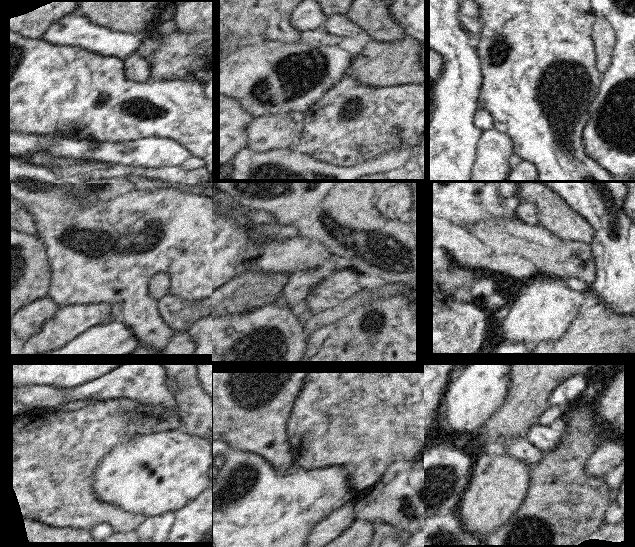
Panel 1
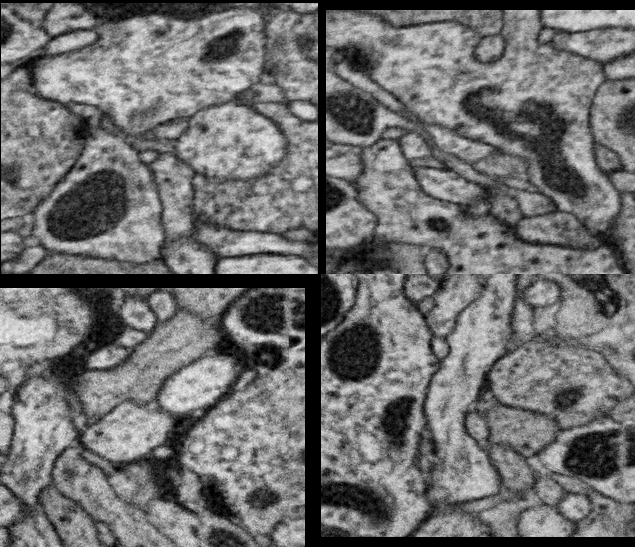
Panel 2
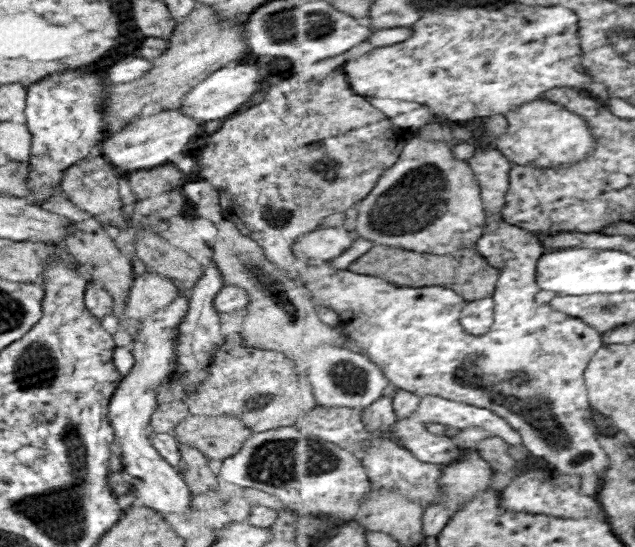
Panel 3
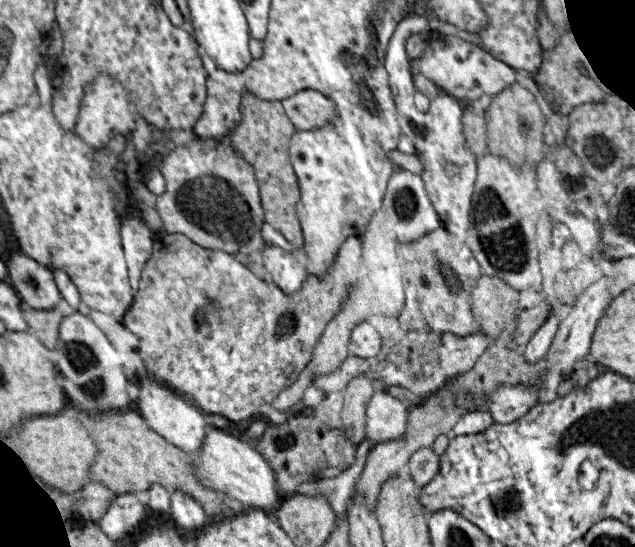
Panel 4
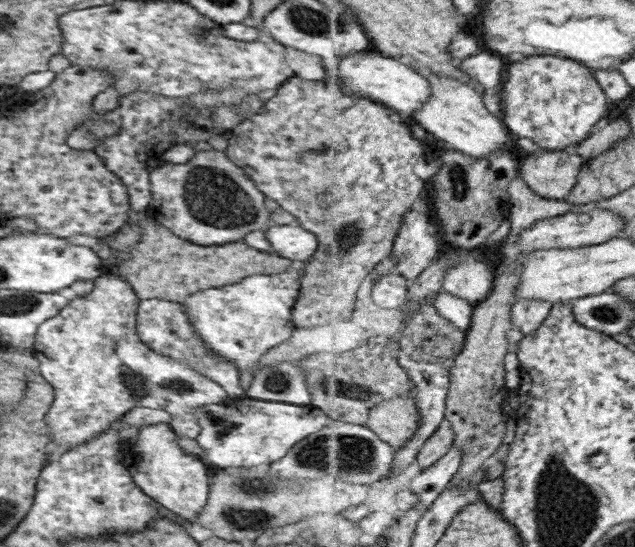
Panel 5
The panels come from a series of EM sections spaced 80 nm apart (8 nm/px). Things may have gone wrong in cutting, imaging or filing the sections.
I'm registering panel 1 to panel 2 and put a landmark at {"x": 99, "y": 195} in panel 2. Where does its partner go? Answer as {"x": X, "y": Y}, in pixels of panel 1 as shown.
{"x": 253, "y": 391}

